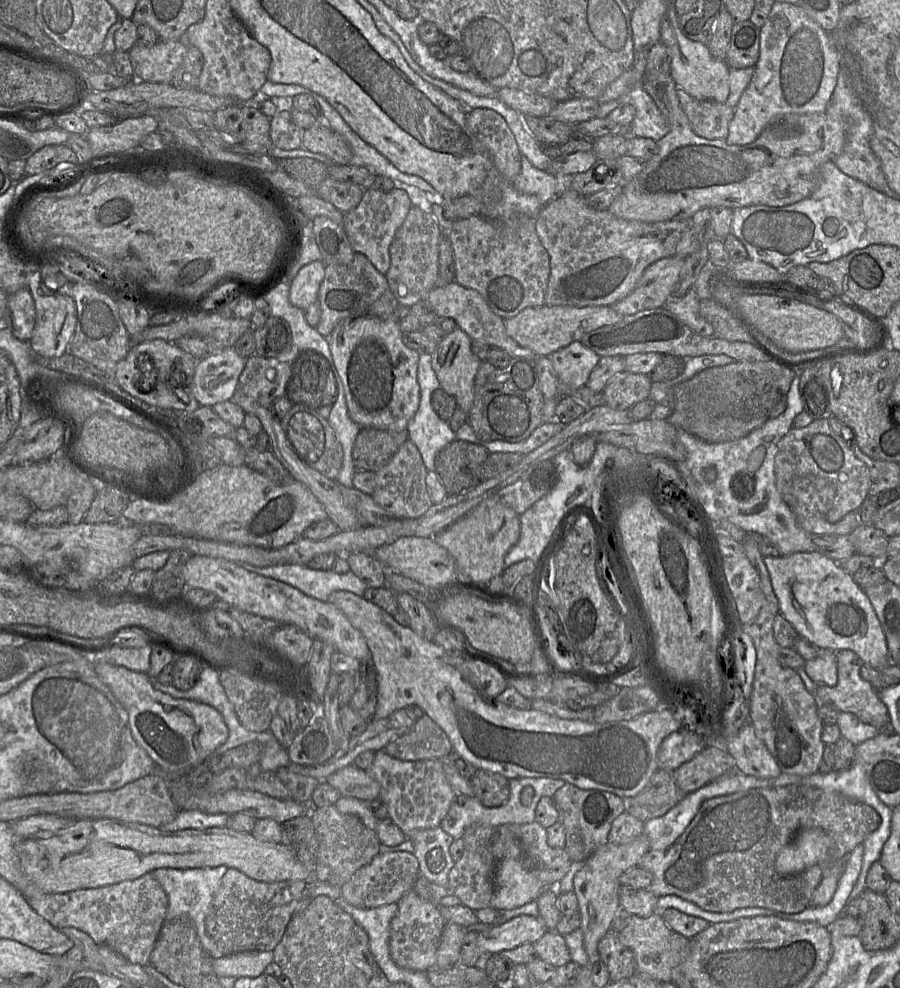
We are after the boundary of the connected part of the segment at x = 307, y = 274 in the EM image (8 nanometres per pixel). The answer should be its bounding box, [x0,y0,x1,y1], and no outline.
[290,260,325,311]

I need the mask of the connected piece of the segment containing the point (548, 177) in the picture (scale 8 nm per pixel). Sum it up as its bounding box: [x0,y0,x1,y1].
[513,155,559,206]

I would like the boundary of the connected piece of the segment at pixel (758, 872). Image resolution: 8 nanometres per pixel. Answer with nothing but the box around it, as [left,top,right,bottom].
[636,785,881,914]

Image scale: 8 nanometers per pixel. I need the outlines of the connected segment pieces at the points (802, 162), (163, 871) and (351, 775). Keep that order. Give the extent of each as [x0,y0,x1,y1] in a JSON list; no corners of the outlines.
[[608,73,845,223],[150,865,227,954],[324,765,380,801]]

